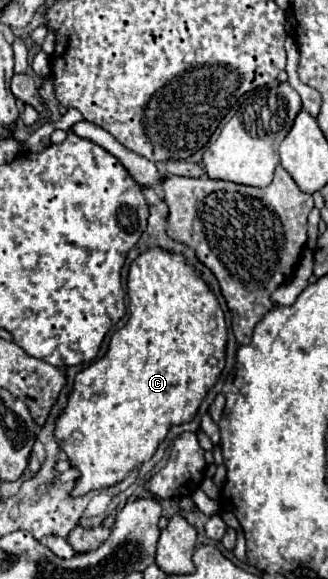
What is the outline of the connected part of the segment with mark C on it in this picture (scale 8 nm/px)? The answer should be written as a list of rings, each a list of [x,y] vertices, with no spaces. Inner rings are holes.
[[[161,248],[139,254],[129,268],[127,296],[127,324],[111,336],[105,356],[75,376],[67,406],[57,416],[59,426],[55,426],[53,432],[55,440],[69,456],[71,466],[79,470],[71,496],[83,496],[91,490],[115,486],[125,480],[135,466],[147,462],[173,424],[189,422],[195,416],[201,400],[217,382],[225,366],[227,326],[223,310],[197,270],[185,264],[183,256],[169,254]],[[209,358],[215,358],[217,364],[211,366]]]

